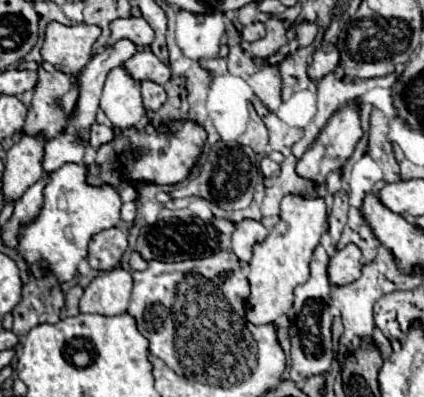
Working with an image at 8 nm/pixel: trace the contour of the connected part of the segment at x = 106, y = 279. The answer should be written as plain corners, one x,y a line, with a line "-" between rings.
120,267
100,273
90,285
84,289
80,299
82,313
98,313
98,315
120,315
126,313
132,291
132,275

